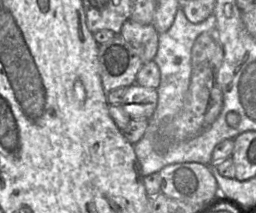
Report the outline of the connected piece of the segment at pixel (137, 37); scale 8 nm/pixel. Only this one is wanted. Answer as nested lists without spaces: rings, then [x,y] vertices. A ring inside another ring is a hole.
[[[127,20],[119,35],[131,44],[144,63],[154,60],[159,45],[159,33],[153,24],[140,24]]]

